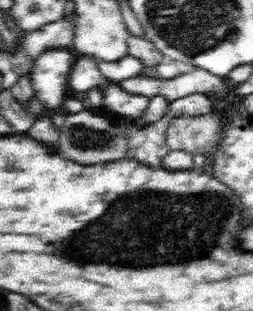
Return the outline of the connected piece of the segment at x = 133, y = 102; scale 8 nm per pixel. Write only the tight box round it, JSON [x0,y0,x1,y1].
[105,83,149,119]

